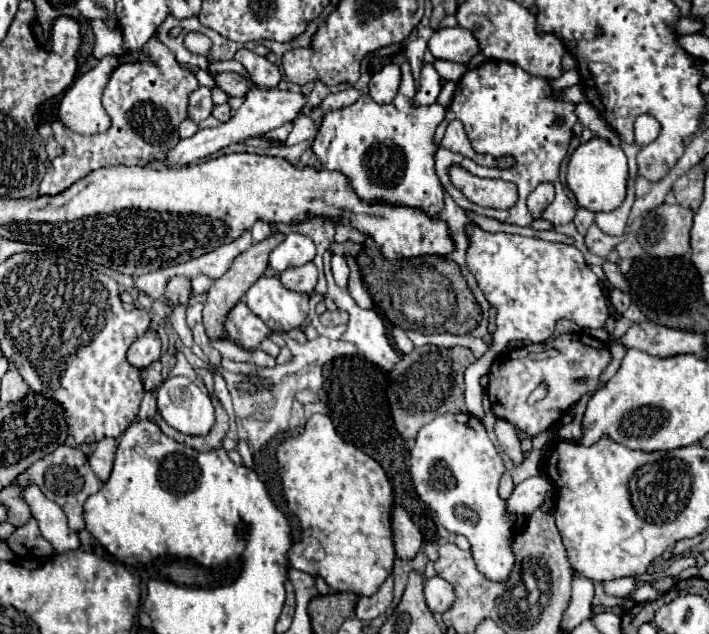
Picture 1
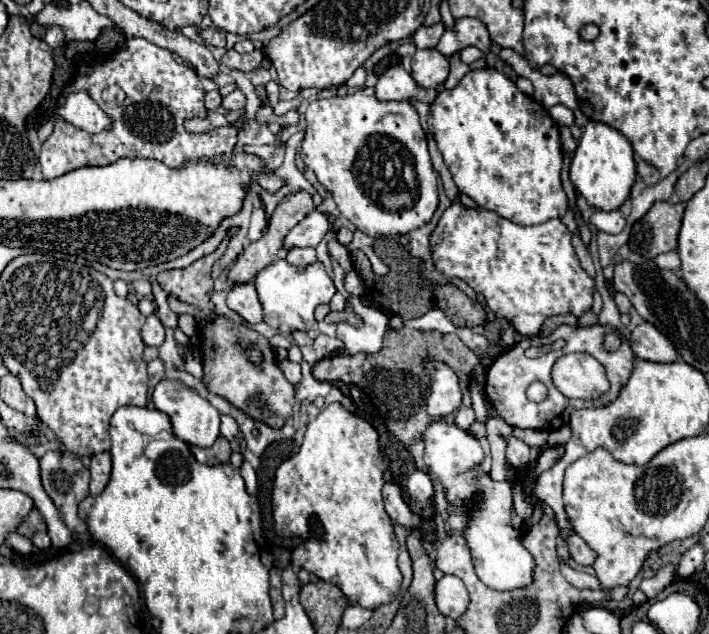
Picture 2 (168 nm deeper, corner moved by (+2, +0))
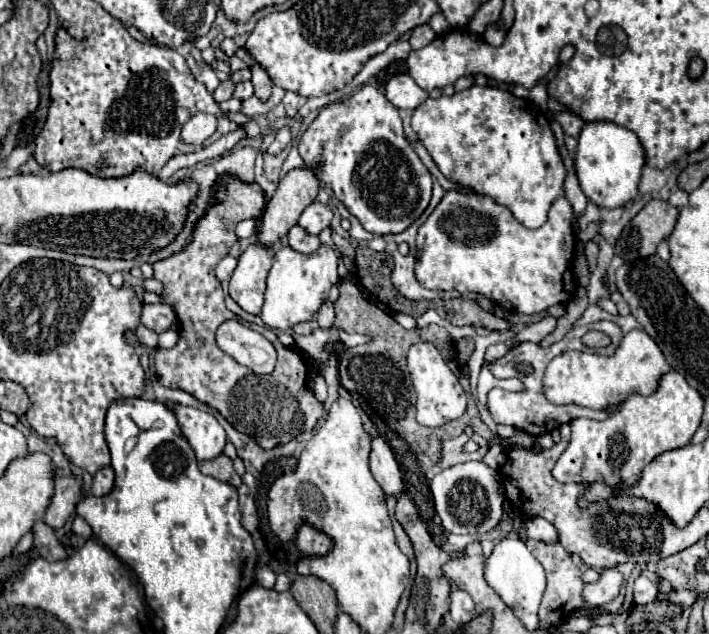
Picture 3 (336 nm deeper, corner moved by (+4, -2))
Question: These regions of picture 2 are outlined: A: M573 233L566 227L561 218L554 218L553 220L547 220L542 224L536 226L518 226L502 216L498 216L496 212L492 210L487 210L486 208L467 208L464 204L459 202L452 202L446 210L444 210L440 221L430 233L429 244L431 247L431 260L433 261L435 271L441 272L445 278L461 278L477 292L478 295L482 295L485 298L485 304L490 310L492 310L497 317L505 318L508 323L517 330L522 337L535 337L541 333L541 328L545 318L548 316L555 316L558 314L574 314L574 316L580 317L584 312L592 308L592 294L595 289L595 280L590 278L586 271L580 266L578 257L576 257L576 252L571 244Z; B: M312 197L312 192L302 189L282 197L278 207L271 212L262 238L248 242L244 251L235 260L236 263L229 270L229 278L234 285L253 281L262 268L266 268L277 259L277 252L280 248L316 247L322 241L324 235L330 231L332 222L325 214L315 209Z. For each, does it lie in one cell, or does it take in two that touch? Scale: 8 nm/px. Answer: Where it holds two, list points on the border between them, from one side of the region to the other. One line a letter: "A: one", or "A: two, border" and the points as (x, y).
A: one
B: two, border (315, 209), (307, 213), (287, 232), (283, 242), (284, 246)

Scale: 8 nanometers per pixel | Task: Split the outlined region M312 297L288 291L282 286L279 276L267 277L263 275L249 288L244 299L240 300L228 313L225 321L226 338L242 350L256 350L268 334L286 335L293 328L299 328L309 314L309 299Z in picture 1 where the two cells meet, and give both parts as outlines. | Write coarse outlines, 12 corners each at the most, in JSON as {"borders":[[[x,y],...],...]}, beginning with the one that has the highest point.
{"borders":[[[263,275],[243,302],[271,333],[305,322],[312,297]],[[240,300],[226,317],[225,335],[256,350],[271,330]]]}

